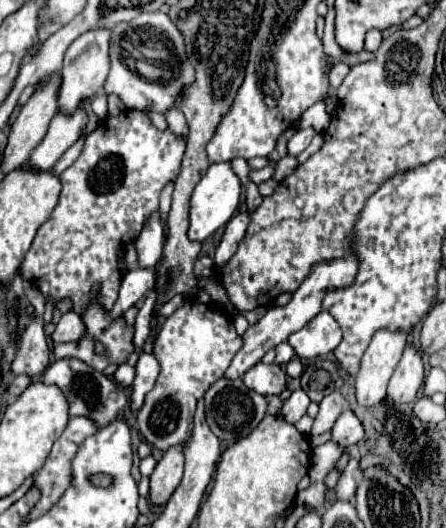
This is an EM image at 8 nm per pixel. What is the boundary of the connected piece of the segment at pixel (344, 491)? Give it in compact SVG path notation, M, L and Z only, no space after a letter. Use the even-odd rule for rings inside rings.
M350 460L348 466L344 468L344 472L340 476L340 482L334 488L338 500L344 500L344 502L352 502L354 500L354 494L356 494L356 488L358 488L358 482L354 478L354 472L358 470L358 466L360 466L358 460Z

